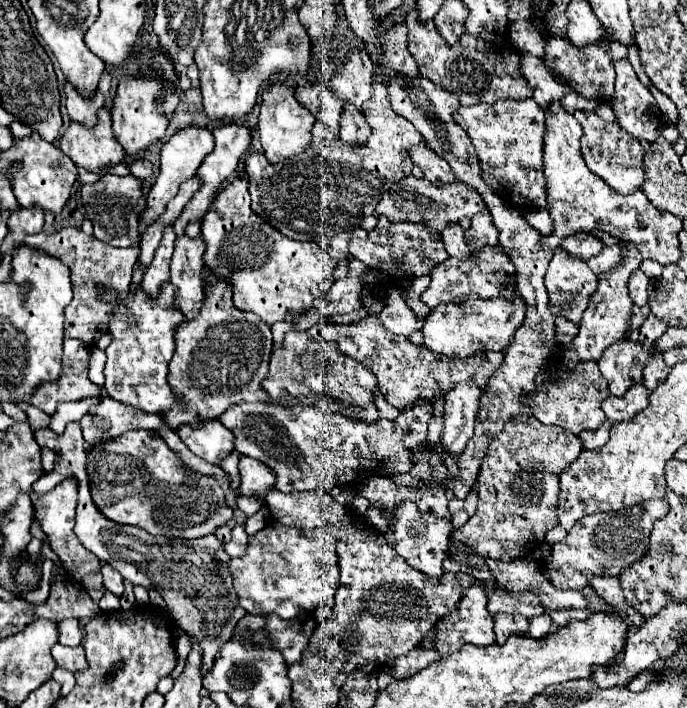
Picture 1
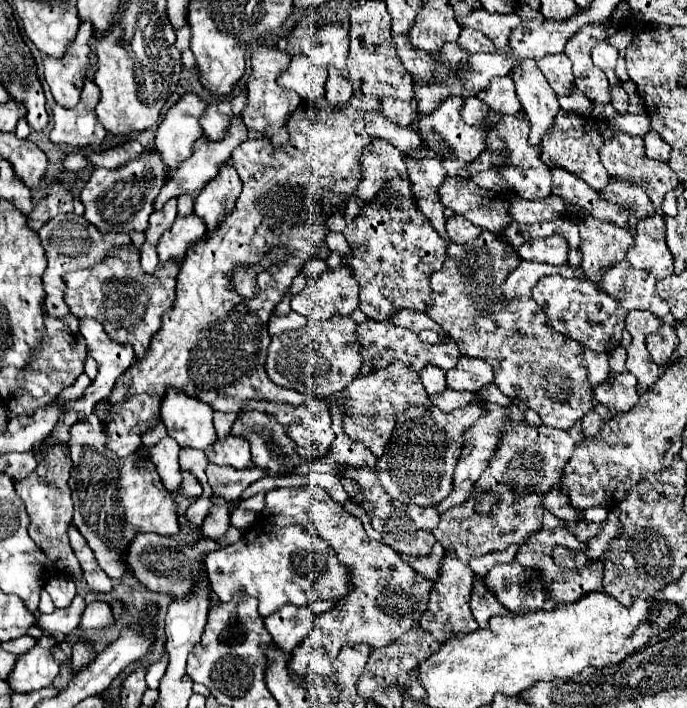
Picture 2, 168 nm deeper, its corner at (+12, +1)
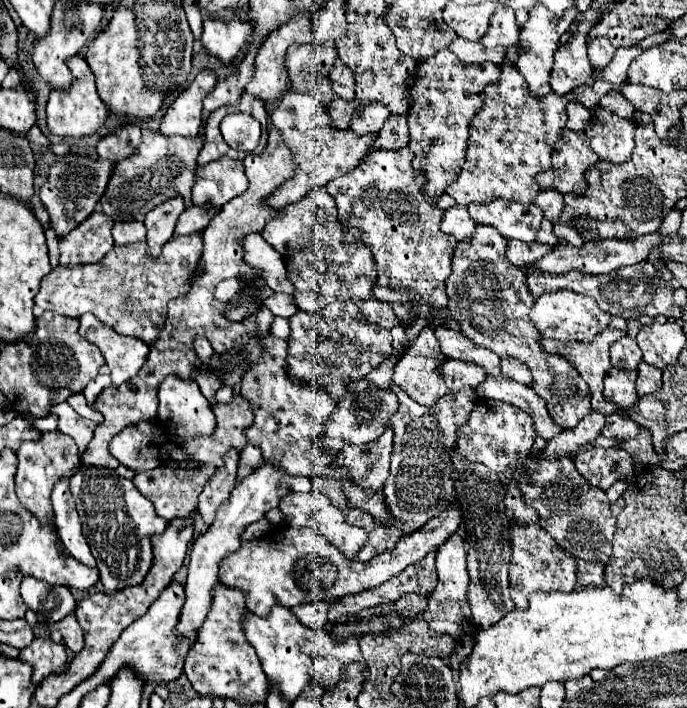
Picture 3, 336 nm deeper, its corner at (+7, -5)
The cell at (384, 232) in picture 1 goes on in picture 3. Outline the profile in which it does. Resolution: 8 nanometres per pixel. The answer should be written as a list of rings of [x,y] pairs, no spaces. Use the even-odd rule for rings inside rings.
[[[407,147],[399,151],[379,149],[367,155],[349,175],[327,185],[329,195],[337,203],[345,237],[363,241],[375,259],[377,281],[373,297],[393,305],[399,319],[409,319],[409,315],[413,315],[413,307],[409,307],[407,299],[425,299],[433,311],[437,311],[437,307],[447,307],[445,279],[451,275],[451,259],[459,243],[441,231],[443,211],[423,197],[425,179],[411,167],[411,159],[413,153]]]

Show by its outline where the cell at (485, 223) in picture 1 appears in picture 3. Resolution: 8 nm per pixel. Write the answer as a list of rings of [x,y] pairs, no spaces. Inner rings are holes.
[[[455,205],[449,211],[445,211],[443,221],[441,221],[441,231],[445,231],[447,235],[453,235],[459,241],[469,239],[469,235],[473,235],[473,231],[475,231],[475,223],[469,217],[467,207]]]

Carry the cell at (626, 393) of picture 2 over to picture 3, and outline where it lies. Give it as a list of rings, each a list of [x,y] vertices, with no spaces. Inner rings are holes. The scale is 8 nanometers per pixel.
[[[615,367],[609,369],[603,389],[605,401],[621,407],[623,411],[629,411],[629,407],[633,407],[639,399],[635,391],[635,379],[637,379],[635,371],[617,371]]]

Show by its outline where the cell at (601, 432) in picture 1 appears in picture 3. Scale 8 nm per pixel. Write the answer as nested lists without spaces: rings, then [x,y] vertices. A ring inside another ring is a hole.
[[[607,415],[601,435],[609,437],[609,439],[633,439],[639,435],[639,425],[633,423],[631,419],[623,419],[619,415]]]

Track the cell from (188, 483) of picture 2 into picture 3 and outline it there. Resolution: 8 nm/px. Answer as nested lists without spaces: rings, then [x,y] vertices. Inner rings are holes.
[[[169,461],[155,469],[137,473],[133,483],[145,497],[149,497],[155,503],[157,515],[171,521],[177,517],[189,517],[197,509],[197,497],[213,473],[215,473],[213,465],[205,465],[197,461]]]

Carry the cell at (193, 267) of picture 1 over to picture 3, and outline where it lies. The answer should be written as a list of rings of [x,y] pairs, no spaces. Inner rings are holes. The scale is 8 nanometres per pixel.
[[[189,207],[181,213],[177,227],[175,227],[175,235],[191,235],[191,233],[201,233],[211,217],[215,215],[215,209],[205,209],[205,207]]]

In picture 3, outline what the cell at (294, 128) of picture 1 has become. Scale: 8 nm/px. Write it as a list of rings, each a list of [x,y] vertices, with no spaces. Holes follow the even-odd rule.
[[[297,13],[285,25],[277,27],[275,31],[271,31],[267,35],[267,39],[263,41],[263,45],[259,47],[259,51],[257,51],[257,57],[255,57],[255,75],[253,75],[251,83],[245,87],[245,91],[249,95],[259,97],[263,103],[275,103],[275,101],[279,101],[281,95],[289,87],[287,71],[285,71],[285,65],[283,65],[287,47],[293,45],[293,43],[297,43],[297,45],[309,45],[313,41],[313,33],[315,33],[315,19],[311,15],[305,15],[305,13]]]

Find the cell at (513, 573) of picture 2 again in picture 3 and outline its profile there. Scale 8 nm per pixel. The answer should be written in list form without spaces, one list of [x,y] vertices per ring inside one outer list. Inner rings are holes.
[[[539,525],[513,527],[513,563],[509,563],[509,587],[511,599],[517,609],[525,609],[529,595],[551,593],[551,591],[573,591],[575,589],[575,559],[557,549],[551,535],[545,535]]]

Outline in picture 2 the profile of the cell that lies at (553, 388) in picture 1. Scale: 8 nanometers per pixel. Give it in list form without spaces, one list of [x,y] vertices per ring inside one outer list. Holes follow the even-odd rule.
[[[482,229],[480,237],[470,243],[450,243],[448,257],[444,261],[444,267],[436,273],[432,273],[432,289],[434,289],[434,305],[428,309],[430,317],[442,325],[442,329],[450,335],[450,339],[458,345],[462,355],[468,357],[480,357],[488,361],[494,367],[494,383],[500,387],[500,391],[512,399],[518,399],[516,403],[526,405],[528,409],[536,411],[544,425],[556,427],[556,429],[570,429],[576,421],[580,421],[584,415],[588,415],[592,405],[592,389],[588,383],[588,369],[584,361],[584,349],[578,341],[572,341],[570,337],[556,333],[552,325],[548,325],[548,317],[544,311],[536,305],[530,297],[514,297],[512,301],[504,303],[504,295],[500,285],[504,283],[506,275],[512,273],[520,265],[520,257],[516,257],[516,249],[510,247],[506,241],[496,237],[494,233],[488,233]]]

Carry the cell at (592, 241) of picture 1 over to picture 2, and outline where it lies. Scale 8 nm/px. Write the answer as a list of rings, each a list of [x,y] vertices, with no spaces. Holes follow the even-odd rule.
[[[546,237],[524,243],[516,249],[518,257],[528,261],[544,261],[550,265],[564,265],[568,261],[568,243],[562,237]]]

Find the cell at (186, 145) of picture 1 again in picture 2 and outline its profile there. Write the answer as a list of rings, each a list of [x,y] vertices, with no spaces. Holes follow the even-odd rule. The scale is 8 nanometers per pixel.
[[[192,91],[184,93],[178,103],[174,103],[164,121],[156,129],[156,151],[162,153],[168,169],[176,169],[180,161],[192,155],[192,145],[202,135],[200,113],[206,103]]]

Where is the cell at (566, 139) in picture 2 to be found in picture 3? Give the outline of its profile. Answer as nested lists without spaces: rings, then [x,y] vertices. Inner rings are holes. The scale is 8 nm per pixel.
[[[563,129],[559,141],[553,147],[551,163],[553,167],[541,175],[537,175],[537,183],[541,187],[559,189],[561,193],[583,195],[589,187],[585,179],[585,171],[589,171],[599,161],[597,153],[589,147],[583,131]]]

